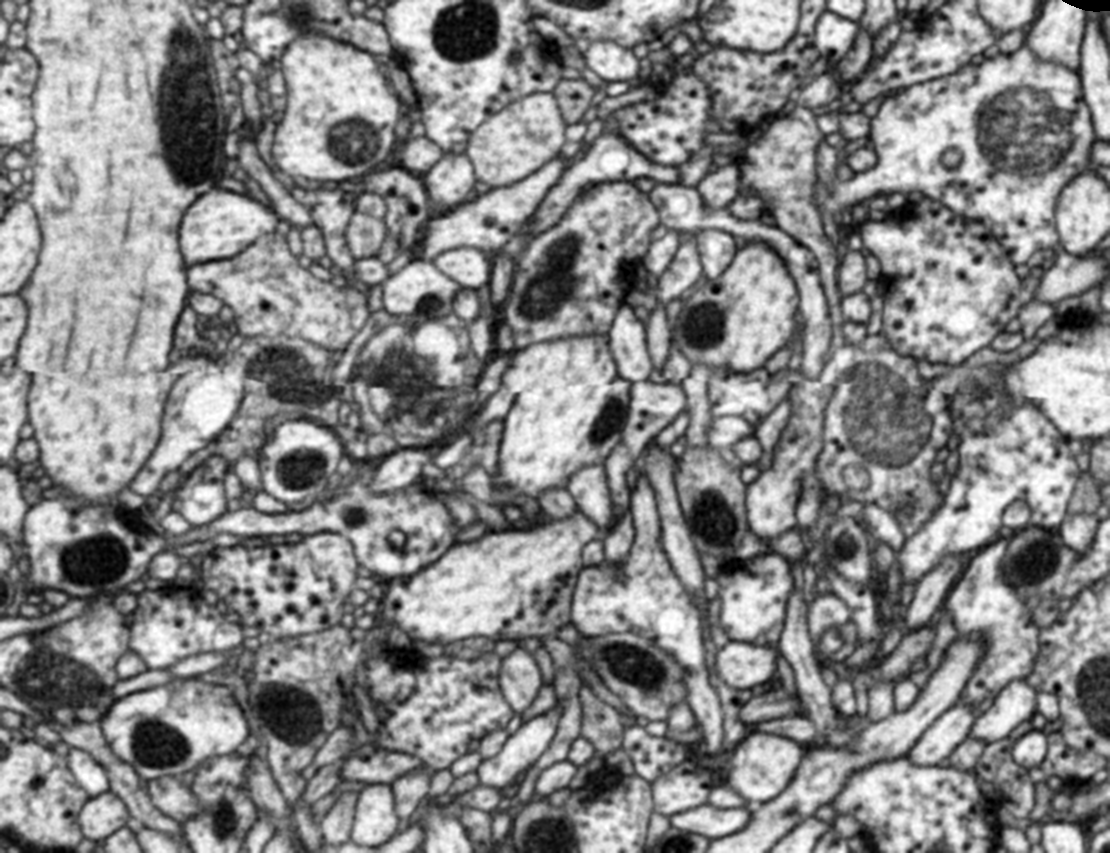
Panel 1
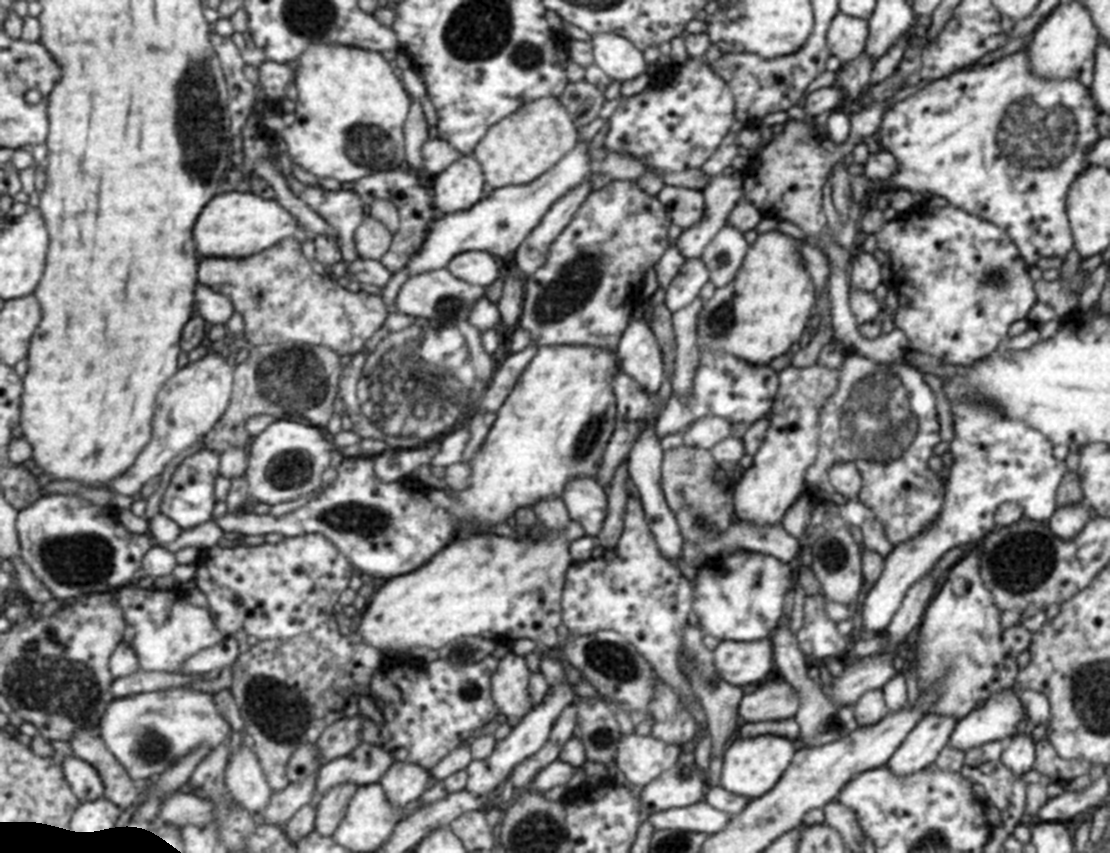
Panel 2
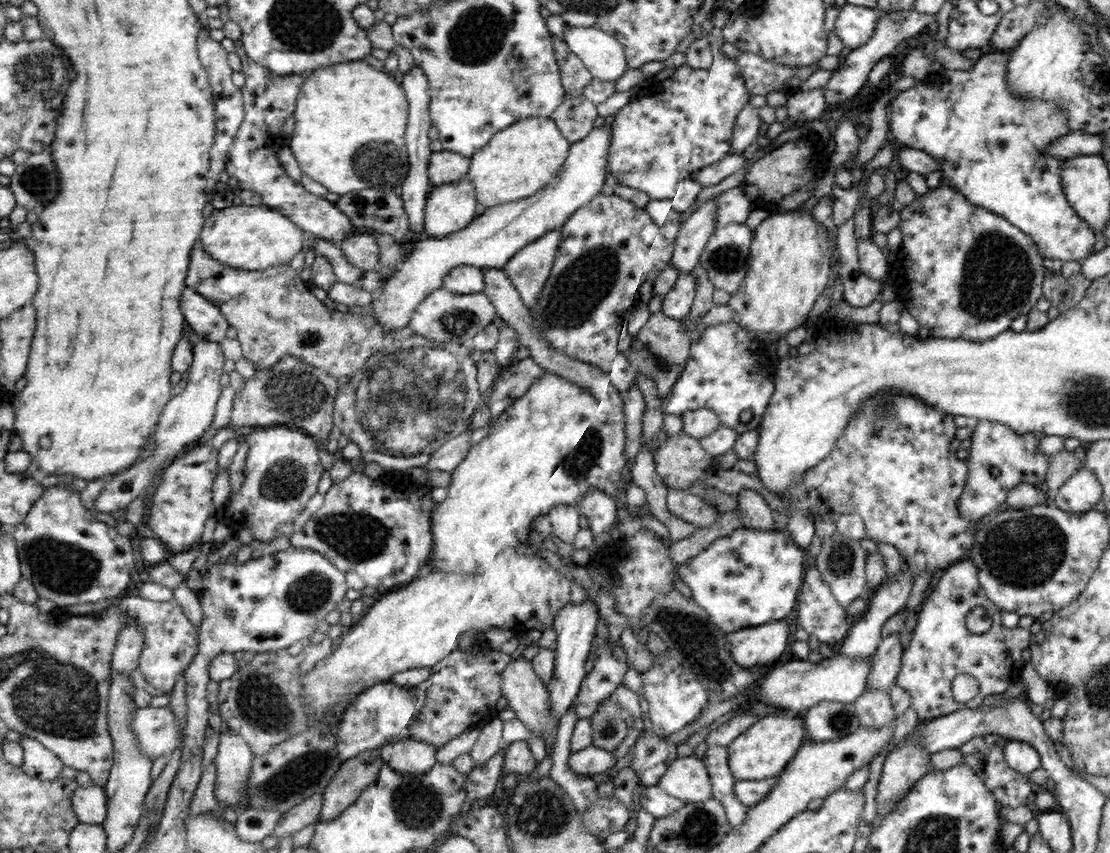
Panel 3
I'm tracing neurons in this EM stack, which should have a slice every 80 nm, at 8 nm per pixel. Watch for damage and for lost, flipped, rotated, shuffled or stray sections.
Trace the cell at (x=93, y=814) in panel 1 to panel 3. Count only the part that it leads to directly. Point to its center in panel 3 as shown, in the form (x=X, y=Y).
(x=89, y=843)

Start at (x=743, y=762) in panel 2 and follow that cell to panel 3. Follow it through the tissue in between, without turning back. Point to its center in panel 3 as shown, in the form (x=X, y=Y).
(x=762, y=753)

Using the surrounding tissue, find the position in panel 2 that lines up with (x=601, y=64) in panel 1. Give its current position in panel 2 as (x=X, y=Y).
(x=612, y=64)

